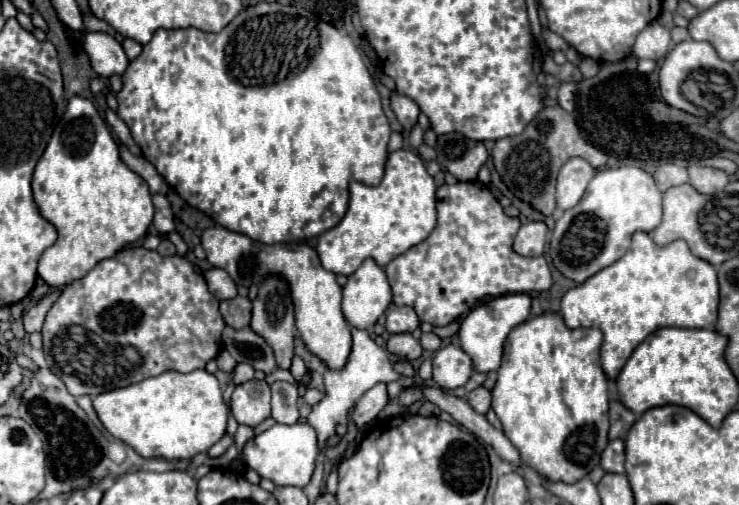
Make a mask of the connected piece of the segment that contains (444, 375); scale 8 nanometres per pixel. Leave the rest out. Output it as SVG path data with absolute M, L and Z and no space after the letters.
M448 344L434 354L434 382L444 390L464 386L470 380L472 370L472 360L460 346Z

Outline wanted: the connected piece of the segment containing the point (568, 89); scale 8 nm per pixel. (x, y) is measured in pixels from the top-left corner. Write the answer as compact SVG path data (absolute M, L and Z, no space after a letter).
M564 82L560 84L560 90L558 90L558 102L564 110L572 112L574 110L574 98L576 98L576 86L572 82Z

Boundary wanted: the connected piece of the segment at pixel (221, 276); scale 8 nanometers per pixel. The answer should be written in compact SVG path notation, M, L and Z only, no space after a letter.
M212 268L204 272L206 284L210 288L210 292L218 298L218 300L232 300L232 296L238 294L238 288L234 284L234 280L228 276L228 272L220 270L220 268Z

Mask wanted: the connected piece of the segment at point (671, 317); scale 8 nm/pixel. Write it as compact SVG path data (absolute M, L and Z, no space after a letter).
M636 232L630 250L620 260L562 296L560 312L572 330L580 326L602 330L602 370L616 380L634 348L658 328L714 328L718 276L714 266L696 258L684 240L660 248L648 234Z

